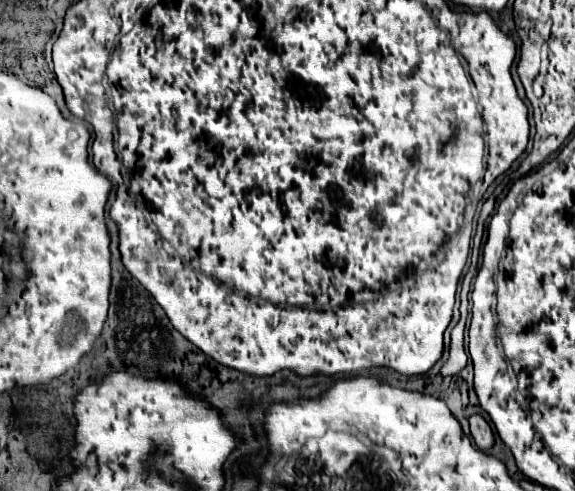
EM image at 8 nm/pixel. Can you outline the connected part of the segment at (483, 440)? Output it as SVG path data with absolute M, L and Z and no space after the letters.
M480 414L470 416L470 432L480 450L490 450L494 446L494 432L484 416Z

